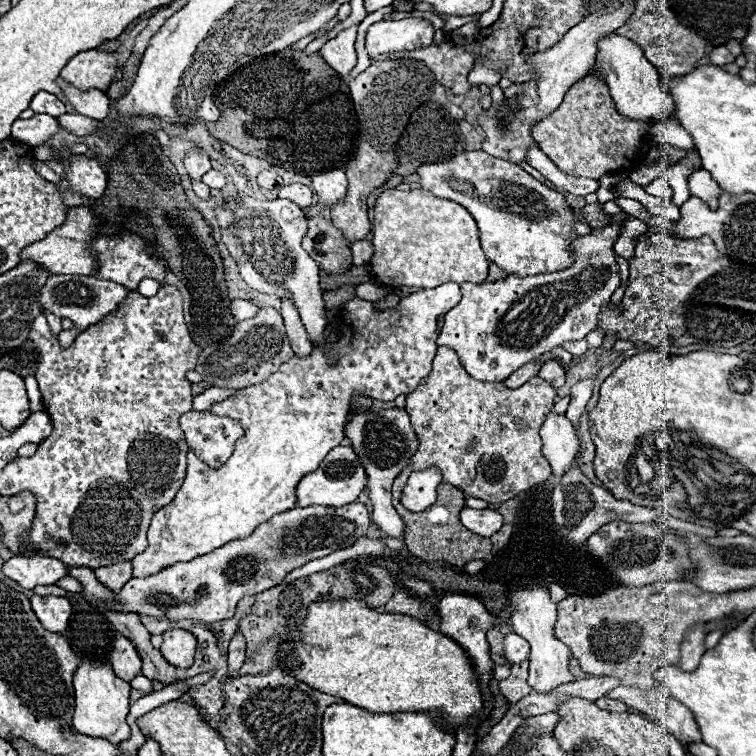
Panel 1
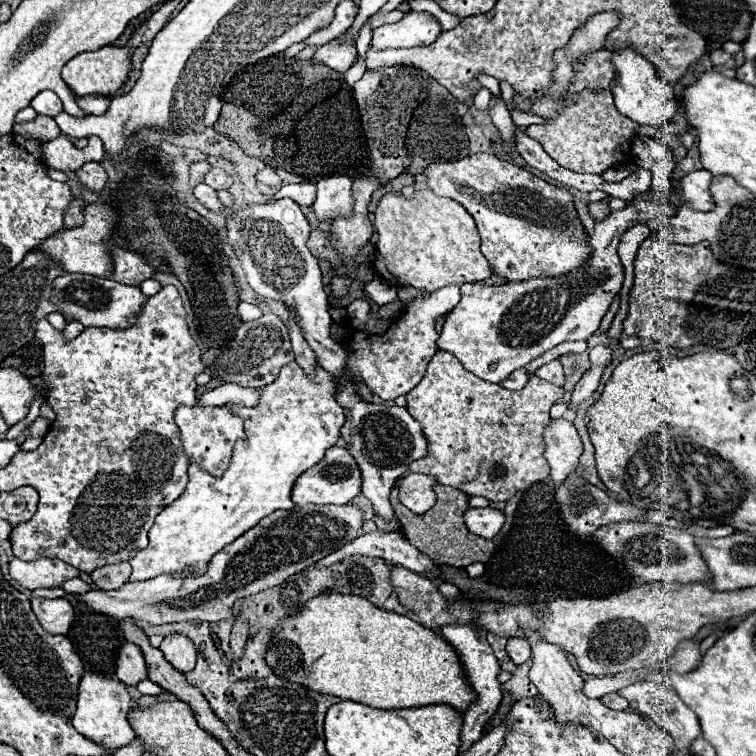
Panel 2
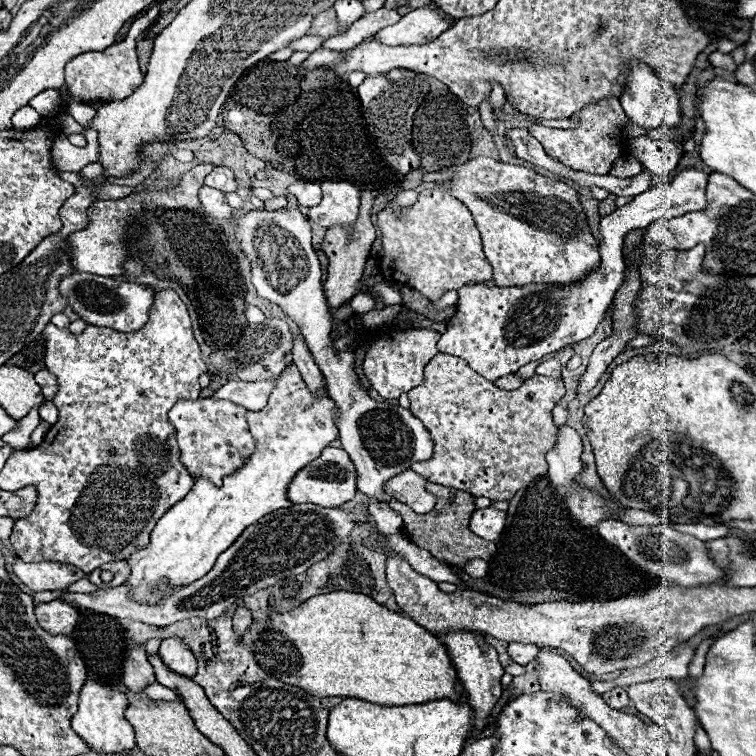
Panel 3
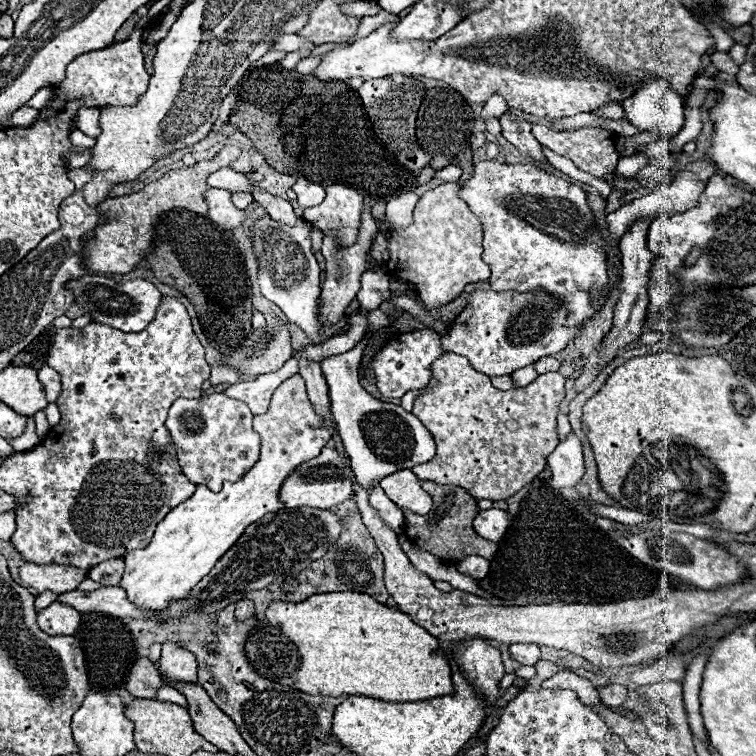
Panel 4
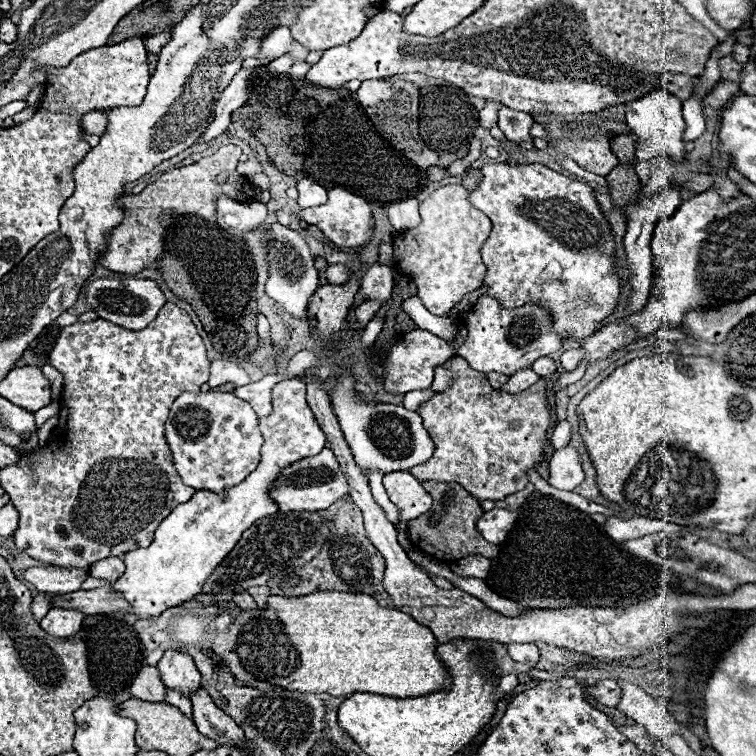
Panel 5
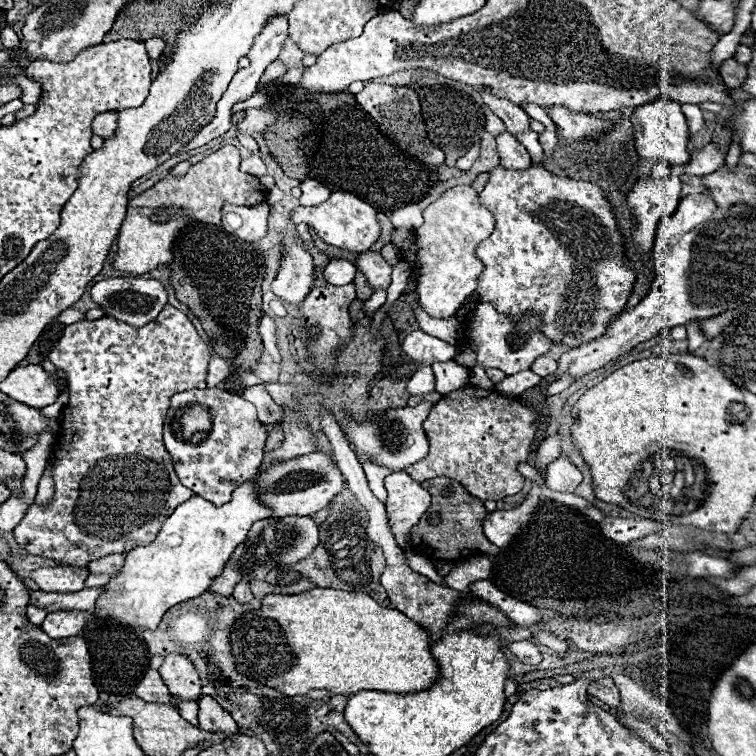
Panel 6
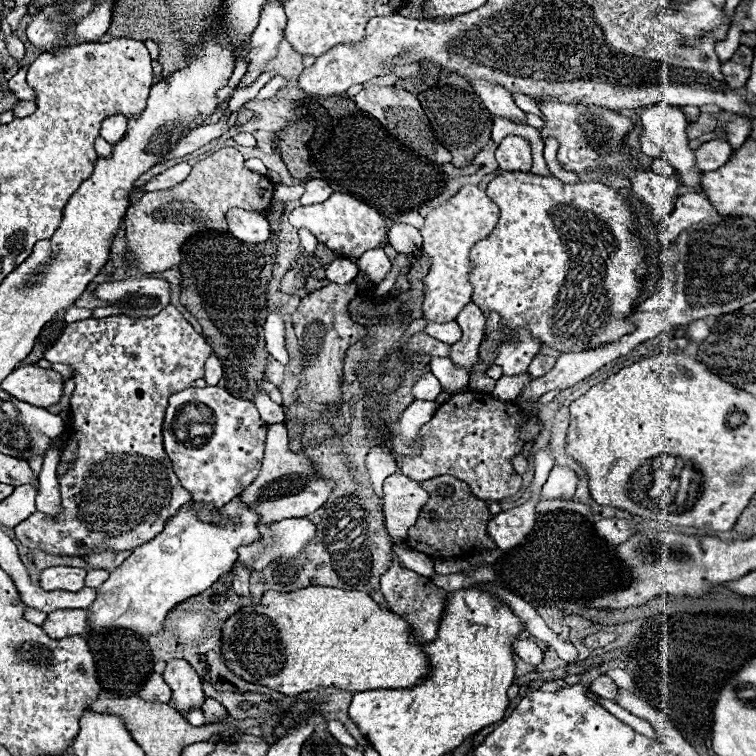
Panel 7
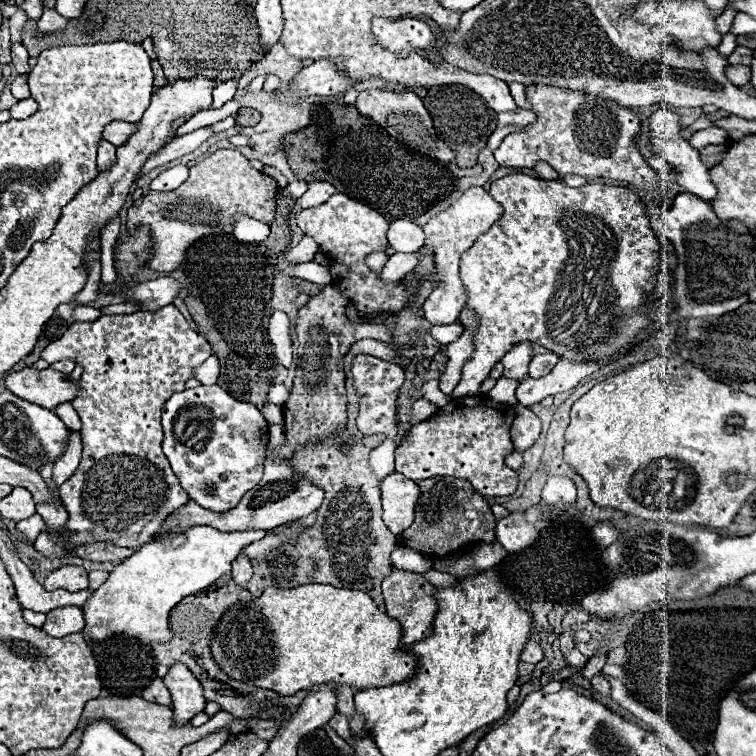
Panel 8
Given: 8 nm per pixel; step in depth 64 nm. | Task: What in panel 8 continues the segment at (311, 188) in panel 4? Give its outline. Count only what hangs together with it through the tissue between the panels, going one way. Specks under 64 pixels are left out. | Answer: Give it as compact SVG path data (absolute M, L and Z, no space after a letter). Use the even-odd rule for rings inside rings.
M312 182L312 184L308 184L308 190L304 192L304 196L298 202L302 208L314 208L318 204L324 204L334 192L336 192L336 188L332 188L332 184L328 184L328 182Z

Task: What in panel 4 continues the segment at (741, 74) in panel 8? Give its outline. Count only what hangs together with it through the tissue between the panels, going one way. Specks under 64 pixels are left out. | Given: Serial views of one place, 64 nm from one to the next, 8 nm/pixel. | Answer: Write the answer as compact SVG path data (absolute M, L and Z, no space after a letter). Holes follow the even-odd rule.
M714 52L714 54L710 56L710 60L712 60L712 64L716 64L716 68L718 68L720 72L726 72L726 74L730 74L730 76L736 76L738 64L734 64L732 58L730 58L726 52Z

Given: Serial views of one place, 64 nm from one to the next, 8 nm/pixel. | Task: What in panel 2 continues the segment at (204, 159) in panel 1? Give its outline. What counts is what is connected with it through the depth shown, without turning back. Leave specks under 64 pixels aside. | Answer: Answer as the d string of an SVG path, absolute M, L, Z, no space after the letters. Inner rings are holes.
M202 160L202 162L192 162L190 164L190 186L194 188L196 184L200 184L204 180L204 174L211 169L211 165Z

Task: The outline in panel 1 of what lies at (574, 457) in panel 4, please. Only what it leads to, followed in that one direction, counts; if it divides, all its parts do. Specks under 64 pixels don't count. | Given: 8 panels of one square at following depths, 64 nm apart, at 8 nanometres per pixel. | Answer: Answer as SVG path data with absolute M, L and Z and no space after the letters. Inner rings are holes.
M554 412L546 414L544 424L540 428L540 436L544 442L542 452L552 466L552 474L554 478L560 478L562 472L566 472L572 466L580 440L566 414L554 414Z

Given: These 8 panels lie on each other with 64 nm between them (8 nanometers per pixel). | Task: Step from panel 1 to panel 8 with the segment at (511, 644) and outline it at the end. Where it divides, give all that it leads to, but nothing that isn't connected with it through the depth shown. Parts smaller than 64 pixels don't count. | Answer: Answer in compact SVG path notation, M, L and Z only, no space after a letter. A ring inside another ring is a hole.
M528 640L526 648L522 648L520 652L520 660L528 662L528 664L538 664L542 660L542 648L536 640Z

